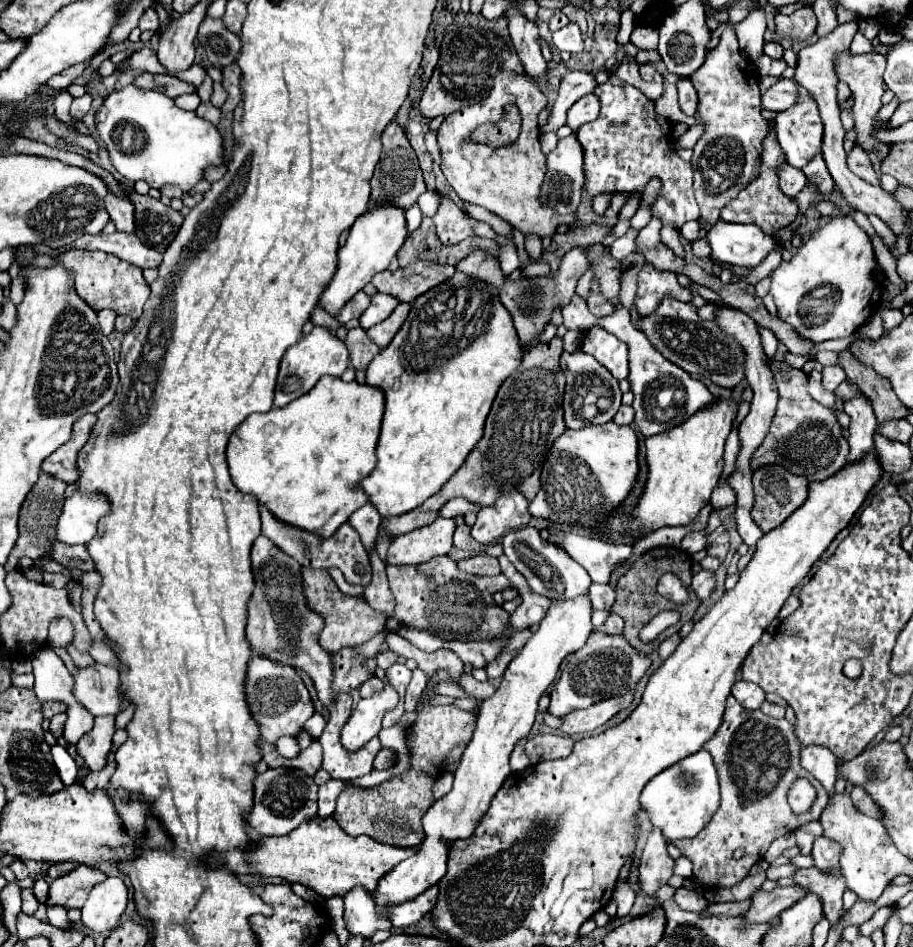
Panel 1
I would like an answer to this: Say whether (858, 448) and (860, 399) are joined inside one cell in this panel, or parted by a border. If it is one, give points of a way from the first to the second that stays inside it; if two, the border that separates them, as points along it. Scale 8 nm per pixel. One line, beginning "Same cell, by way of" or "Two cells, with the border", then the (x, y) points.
Same cell, by way of (859, 435)

